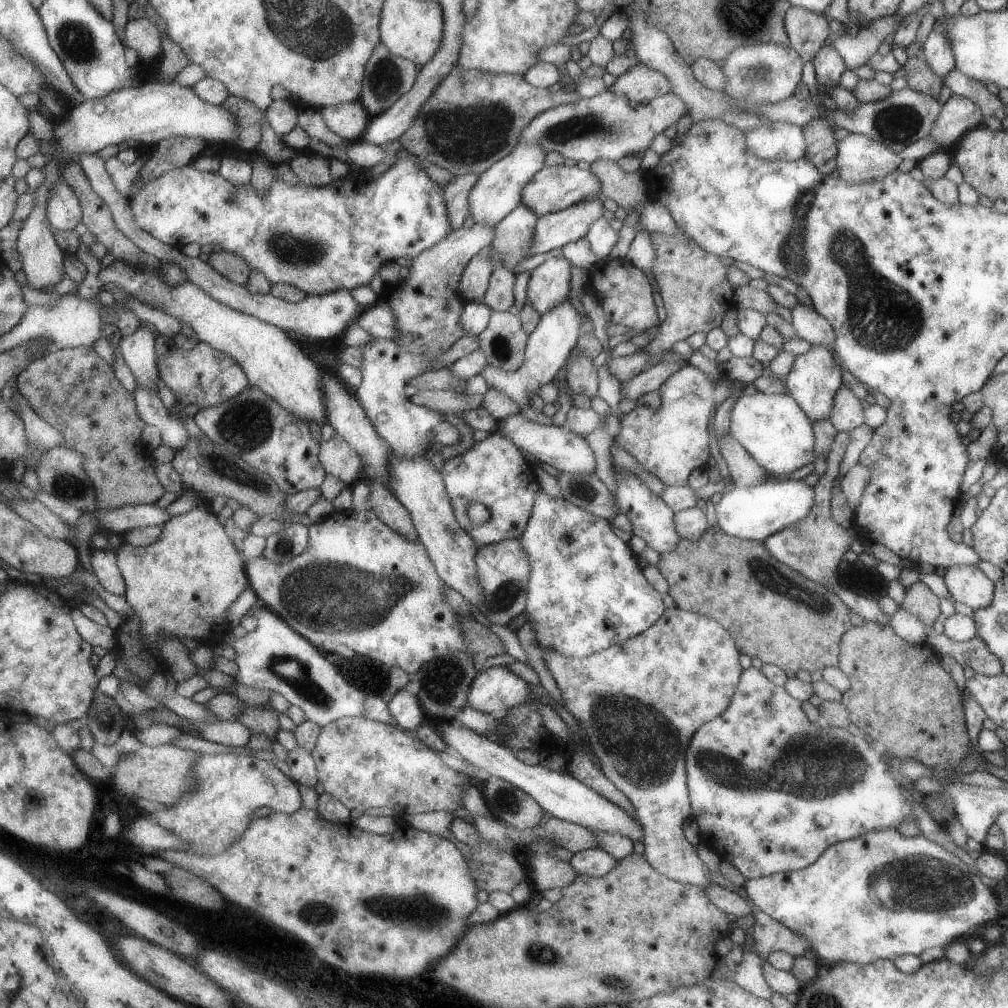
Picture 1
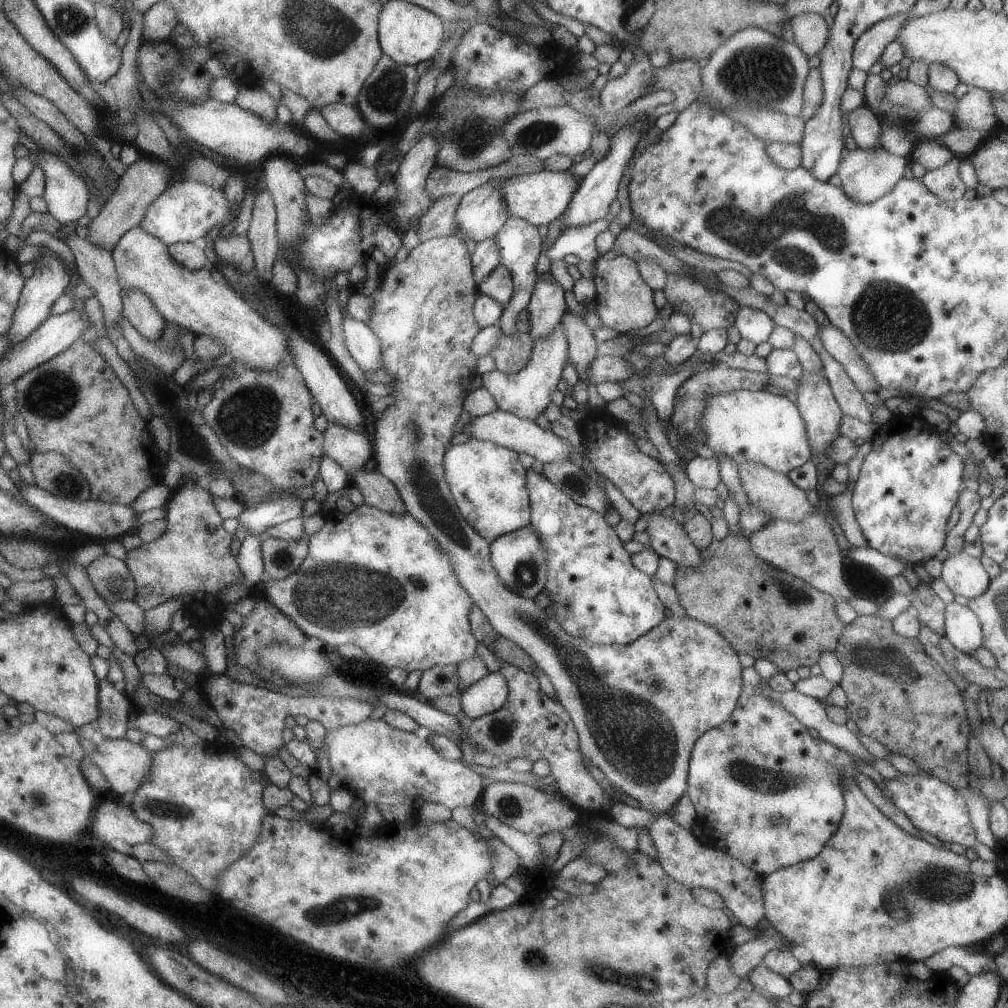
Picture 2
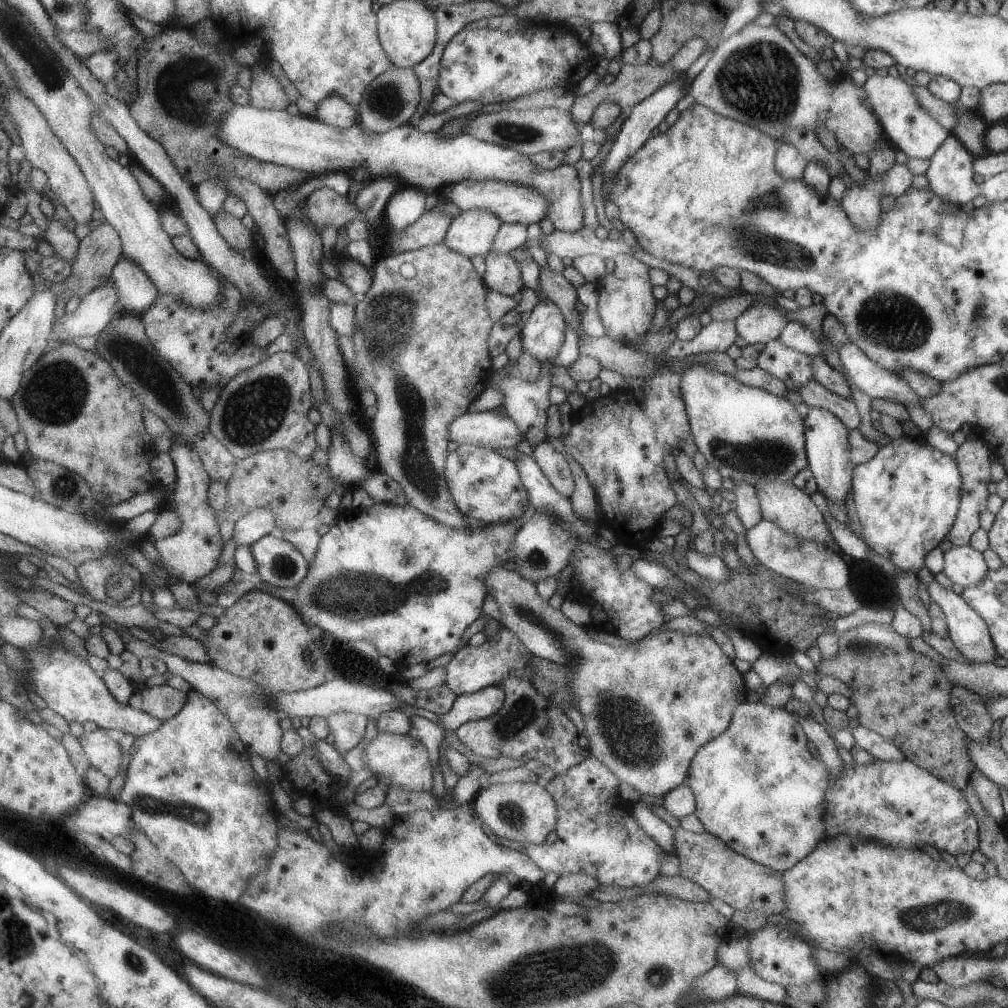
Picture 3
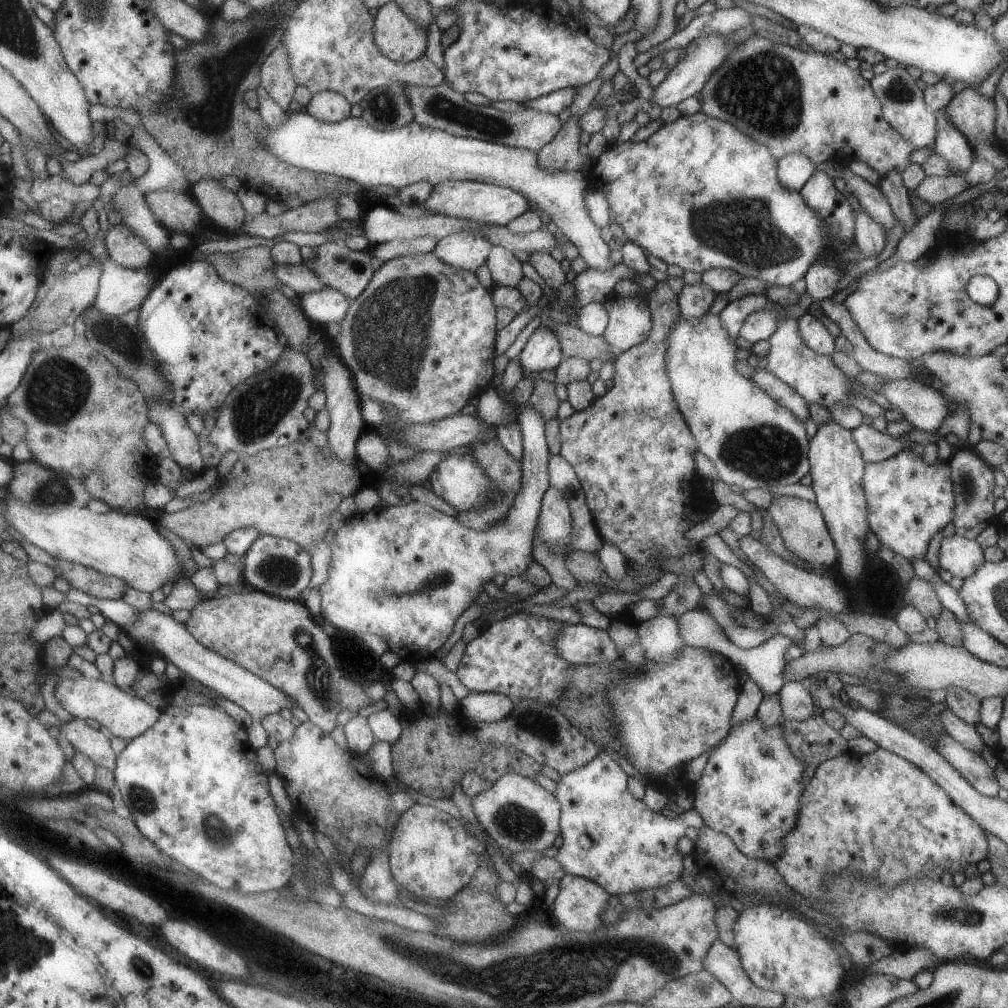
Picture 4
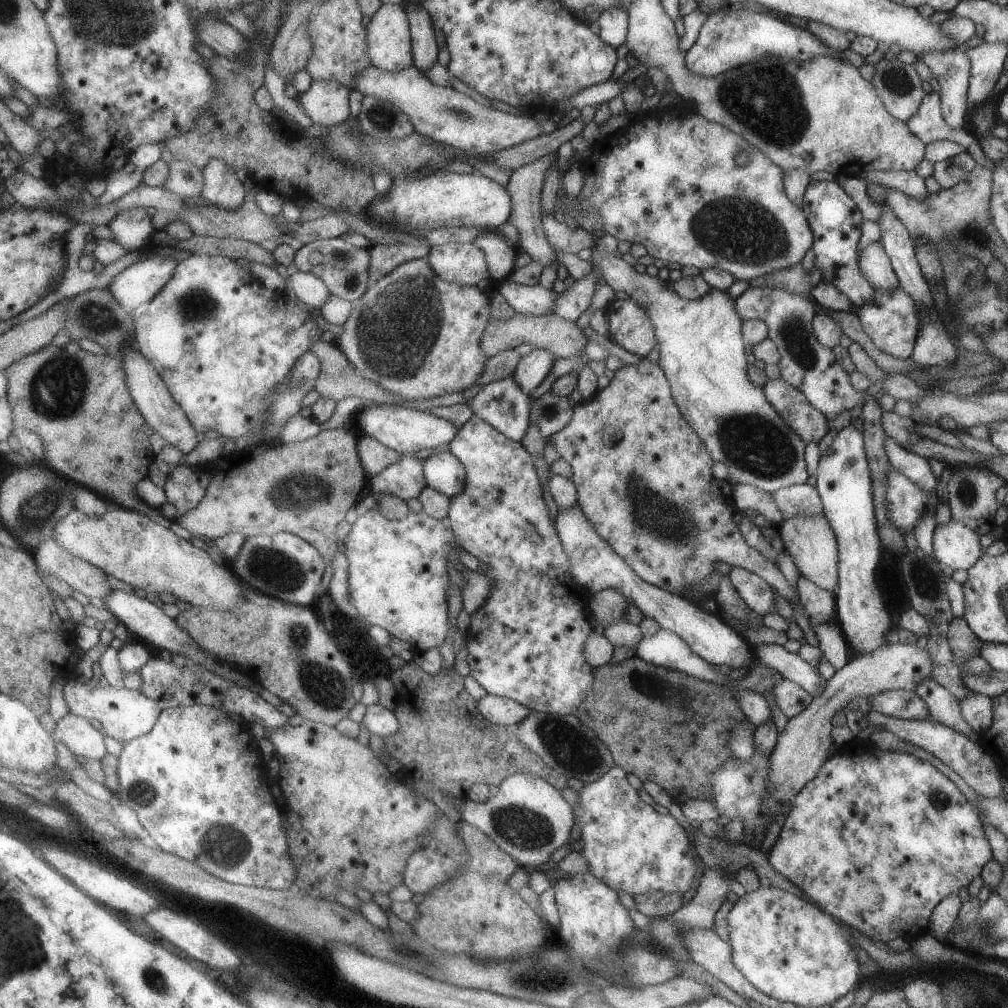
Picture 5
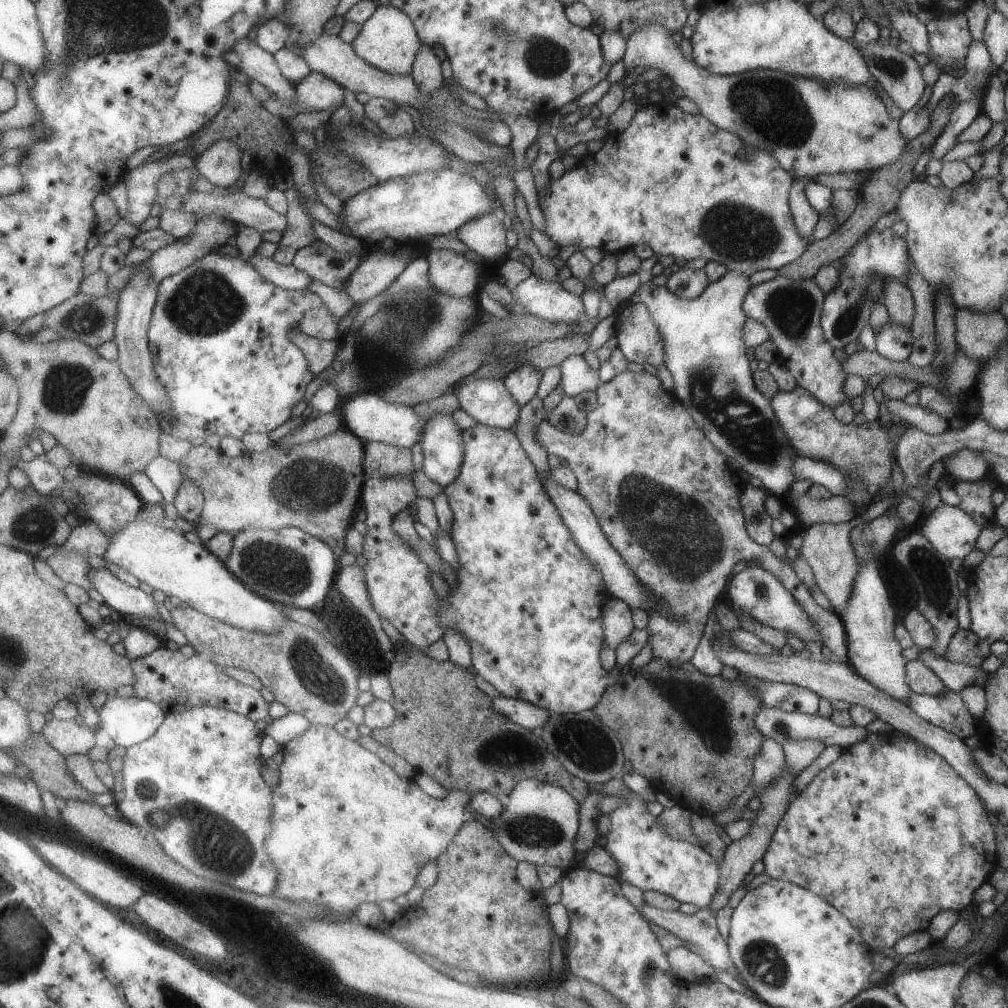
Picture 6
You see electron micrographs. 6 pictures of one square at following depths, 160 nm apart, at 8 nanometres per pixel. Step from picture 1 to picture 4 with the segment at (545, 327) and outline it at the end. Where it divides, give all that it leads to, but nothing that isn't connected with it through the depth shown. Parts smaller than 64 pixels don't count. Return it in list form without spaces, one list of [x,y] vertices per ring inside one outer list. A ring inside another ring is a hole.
[[[525,403],[521,406],[520,412],[518,412],[518,426],[520,426],[520,432],[522,432],[524,454],[522,454],[522,486],[520,486],[520,492],[516,494],[514,498],[514,504],[512,508],[508,510],[506,518],[498,524],[492,524],[490,528],[486,530],[474,530],[474,528],[468,528],[464,524],[460,524],[457,518],[452,516],[446,516],[438,510],[434,510],[431,506],[424,502],[410,502],[406,505],[386,505],[383,508],[366,513],[356,512],[351,517],[347,518],[344,522],[344,526],[336,531],[334,540],[329,544],[332,555],[330,556],[330,576],[328,576],[328,582],[324,582],[320,586],[320,592],[322,596],[322,621],[332,620],[332,624],[336,626],[342,626],[346,624],[344,628],[350,628],[354,632],[372,633],[374,635],[381,636],[388,648],[393,653],[396,653],[401,662],[409,661],[412,665],[416,665],[419,661],[425,659],[432,659],[435,657],[435,653],[442,648],[444,643],[452,635],[455,623],[458,618],[466,611],[476,600],[476,596],[480,592],[484,592],[484,585],[490,580],[494,580],[494,577],[502,573],[507,578],[512,576],[520,576],[526,573],[528,566],[533,561],[533,544],[535,538],[536,526],[538,523],[538,516],[542,507],[542,500],[544,494],[551,488],[548,478],[548,458],[551,453],[548,449],[545,436],[545,421],[542,418],[542,414],[538,410],[534,410],[529,403]]]

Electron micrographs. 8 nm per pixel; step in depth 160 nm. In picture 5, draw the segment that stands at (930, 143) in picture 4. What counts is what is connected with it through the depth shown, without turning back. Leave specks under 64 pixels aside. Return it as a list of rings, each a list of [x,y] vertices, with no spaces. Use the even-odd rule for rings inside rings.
[[[882,58],[871,83],[886,111],[895,119],[907,123],[918,114],[925,93],[922,78],[913,65],[903,64],[898,58],[885,61]]]

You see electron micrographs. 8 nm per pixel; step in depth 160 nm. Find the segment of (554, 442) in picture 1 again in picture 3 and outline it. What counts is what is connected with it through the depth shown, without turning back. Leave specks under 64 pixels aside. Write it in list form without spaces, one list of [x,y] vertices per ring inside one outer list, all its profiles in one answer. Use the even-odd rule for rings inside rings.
[[[469,411],[459,416],[449,426],[449,440],[458,445],[474,445],[497,450],[498,448],[526,448],[527,441],[510,417],[500,416],[496,411],[483,411],[481,413],[470,413]]]

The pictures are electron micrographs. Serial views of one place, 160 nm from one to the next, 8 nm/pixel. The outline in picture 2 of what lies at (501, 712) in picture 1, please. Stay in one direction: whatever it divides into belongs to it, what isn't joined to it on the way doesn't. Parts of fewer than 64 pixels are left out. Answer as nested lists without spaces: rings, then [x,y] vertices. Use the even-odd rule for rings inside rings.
[[[491,672],[461,693],[461,712],[456,720],[477,719],[497,711],[508,698],[507,682],[500,672]]]

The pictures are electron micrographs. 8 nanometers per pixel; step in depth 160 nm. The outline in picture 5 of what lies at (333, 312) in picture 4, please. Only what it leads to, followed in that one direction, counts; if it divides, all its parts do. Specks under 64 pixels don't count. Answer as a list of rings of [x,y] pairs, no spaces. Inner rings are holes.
[[[300,269],[291,275],[287,284],[287,287],[299,299],[306,302],[306,304],[310,304],[316,310],[322,310],[324,302],[328,302],[330,296],[332,296],[330,290],[328,290],[328,286],[322,282],[322,278]]]

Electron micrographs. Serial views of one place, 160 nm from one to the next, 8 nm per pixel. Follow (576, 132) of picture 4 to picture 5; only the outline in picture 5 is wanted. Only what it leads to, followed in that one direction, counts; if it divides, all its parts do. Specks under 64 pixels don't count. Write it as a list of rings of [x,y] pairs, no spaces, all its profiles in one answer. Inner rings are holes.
[[[557,152],[546,154],[535,162],[510,172],[510,182],[505,186],[510,198],[512,198],[512,212],[510,212],[507,223],[511,223],[519,231],[516,247],[518,250],[522,249],[522,252],[526,252],[532,258],[532,262],[540,262],[542,268],[556,264],[558,260],[558,253],[546,240],[541,220],[543,216],[541,193],[546,180],[546,172],[548,172],[550,166],[558,166],[558,161]]]

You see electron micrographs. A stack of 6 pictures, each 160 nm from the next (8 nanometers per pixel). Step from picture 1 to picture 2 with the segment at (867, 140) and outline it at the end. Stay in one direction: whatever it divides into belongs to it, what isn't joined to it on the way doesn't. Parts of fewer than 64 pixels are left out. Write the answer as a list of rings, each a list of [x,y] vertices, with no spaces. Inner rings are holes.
[[[858,147],[857,150],[850,151],[846,160],[839,164],[838,174],[842,181],[842,190],[850,200],[869,205],[886,196],[895,187],[895,184],[904,176],[904,170],[910,165],[910,161],[910,159],[890,154],[884,148],[866,152]]]

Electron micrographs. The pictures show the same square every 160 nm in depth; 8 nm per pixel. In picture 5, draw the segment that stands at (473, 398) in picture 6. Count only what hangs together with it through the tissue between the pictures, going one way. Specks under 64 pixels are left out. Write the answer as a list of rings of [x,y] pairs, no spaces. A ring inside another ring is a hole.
[[[513,376],[480,388],[470,406],[473,414],[504,434],[508,440],[522,442],[528,432],[531,398]]]

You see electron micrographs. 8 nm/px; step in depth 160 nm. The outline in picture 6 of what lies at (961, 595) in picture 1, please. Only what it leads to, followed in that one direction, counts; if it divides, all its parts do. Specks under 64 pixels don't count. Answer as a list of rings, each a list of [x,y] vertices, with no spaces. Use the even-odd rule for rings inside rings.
[[[944,503],[921,523],[921,534],[950,561],[958,558],[965,562],[983,530],[964,510]]]

